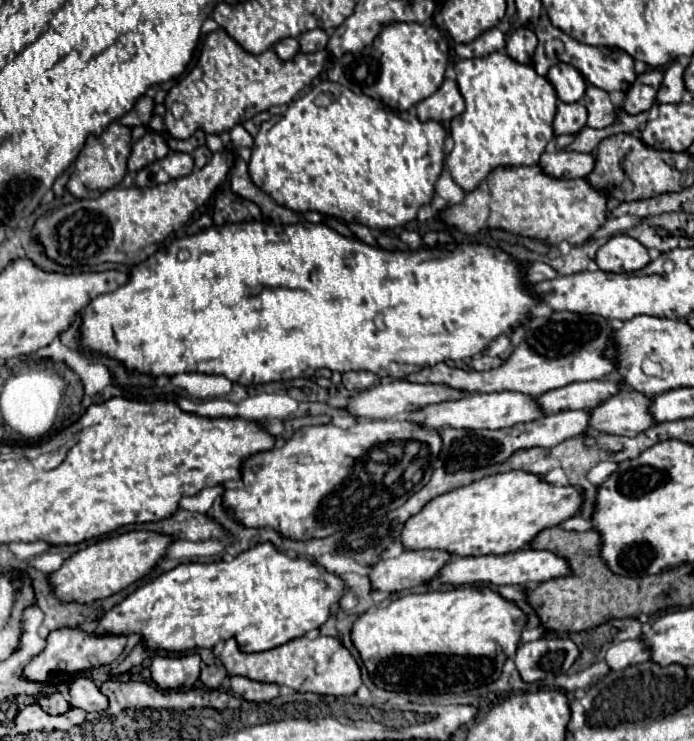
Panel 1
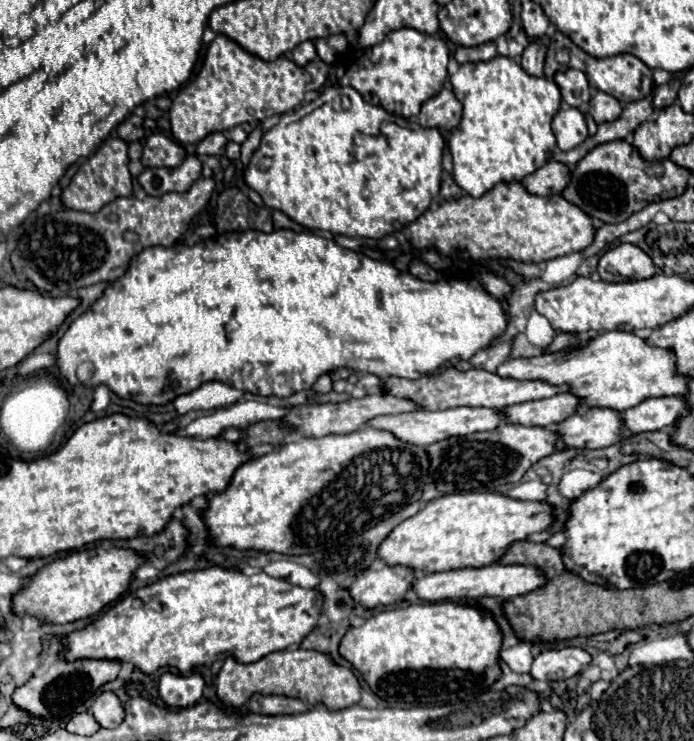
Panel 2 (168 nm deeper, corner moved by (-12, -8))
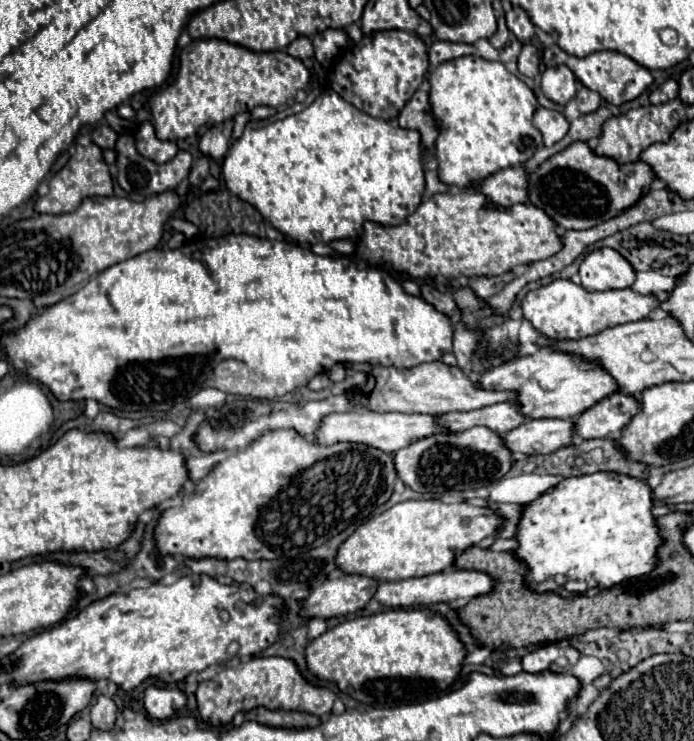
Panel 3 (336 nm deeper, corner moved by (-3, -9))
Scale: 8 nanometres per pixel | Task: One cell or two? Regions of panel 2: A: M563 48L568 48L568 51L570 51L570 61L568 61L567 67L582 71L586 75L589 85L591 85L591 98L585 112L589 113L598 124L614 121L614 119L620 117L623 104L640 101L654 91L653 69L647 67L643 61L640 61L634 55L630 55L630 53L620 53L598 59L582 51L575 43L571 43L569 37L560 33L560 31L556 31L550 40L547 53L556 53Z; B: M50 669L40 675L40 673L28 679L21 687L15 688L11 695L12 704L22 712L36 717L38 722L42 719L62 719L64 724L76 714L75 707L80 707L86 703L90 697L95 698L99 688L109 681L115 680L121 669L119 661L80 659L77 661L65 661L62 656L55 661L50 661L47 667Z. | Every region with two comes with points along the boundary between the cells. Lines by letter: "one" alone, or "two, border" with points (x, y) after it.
A: two, border (592, 90), (598, 89), (607, 92), (621, 105)
B: one

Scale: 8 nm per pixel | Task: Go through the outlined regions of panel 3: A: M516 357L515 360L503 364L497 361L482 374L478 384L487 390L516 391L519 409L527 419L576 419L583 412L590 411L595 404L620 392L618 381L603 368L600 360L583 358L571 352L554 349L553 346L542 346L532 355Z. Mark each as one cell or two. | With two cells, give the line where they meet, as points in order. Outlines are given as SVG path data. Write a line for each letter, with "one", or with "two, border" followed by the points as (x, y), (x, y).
A: one

